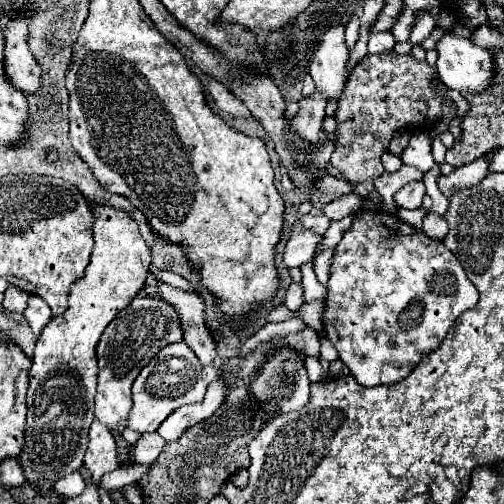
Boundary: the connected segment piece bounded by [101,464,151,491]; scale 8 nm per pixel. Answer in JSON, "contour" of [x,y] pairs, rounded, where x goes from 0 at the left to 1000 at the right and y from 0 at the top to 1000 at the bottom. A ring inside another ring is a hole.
{"contour":[[[258,923],[254,927],[236,927],[220,938],[208,940],[200,952],[200,962],[214,974],[240,968],[250,960],[276,954],[286,940],[294,940],[300,923]]]}

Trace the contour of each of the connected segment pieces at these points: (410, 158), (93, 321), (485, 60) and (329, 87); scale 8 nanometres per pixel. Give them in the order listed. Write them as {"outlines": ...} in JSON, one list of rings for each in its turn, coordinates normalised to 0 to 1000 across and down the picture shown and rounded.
{"outlines":[[[[821,266],[794,313],[802,325],[825,329],[837,341],[857,337],[857,329],[865,325],[857,313],[857,270],[853,266],[829,266],[829,270]]],[[[183,405],[187,425],[187,496],[171,544],[147,560],[139,571],[135,615],[123,627],[111,627],[95,639],[83,655],[63,710],[60,730],[60,770],[56,770],[56,833],[52,833],[52,861],[48,861],[48,889],[36,905],[40,925],[48,929],[52,956],[75,968],[75,980],[95,980],[107,972],[107,960],[163,925],[163,909],[171,897],[175,877],[175,849],[187,833],[187,782],[190,782],[190,683],[202,667],[202,655],[222,639],[222,631],[246,615],[258,595],[274,583],[274,567],[286,567],[294,552],[294,528],[302,520],[298,492],[280,470],[274,446],[252,419],[214,407],[190,409]]],[[[881,67],[865,91],[869,99],[869,123],[865,123],[865,143],[873,159],[897,175],[909,179],[917,190],[925,187],[952,187],[976,171],[976,159],[984,151],[984,127],[980,115],[952,91],[940,91],[933,79],[901,71],[901,67]]],[[[683,44],[659,48],[635,75],[615,123],[615,151],[623,155],[627,175],[651,190],[651,198],[671,198],[687,171],[690,95],[683,60]]]]}

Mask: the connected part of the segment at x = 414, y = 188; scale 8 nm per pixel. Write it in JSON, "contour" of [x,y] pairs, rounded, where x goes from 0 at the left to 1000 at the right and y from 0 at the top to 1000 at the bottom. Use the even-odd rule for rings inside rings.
{"contour":[[[813,361],[802,373],[794,373],[782,385],[782,401],[790,413],[806,413],[806,417],[825,417],[837,409],[837,393],[845,385],[845,373],[837,361]]]}

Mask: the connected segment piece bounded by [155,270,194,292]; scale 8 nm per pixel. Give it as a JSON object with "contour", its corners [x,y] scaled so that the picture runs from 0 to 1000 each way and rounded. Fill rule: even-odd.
{"contour":[[[325,536],[321,540],[315,540],[308,548],[317,560],[331,562],[339,567],[357,571],[361,575],[369,575],[377,579],[385,577],[383,567],[381,563],[377,563],[377,560],[373,560],[369,554],[337,538]]]}

